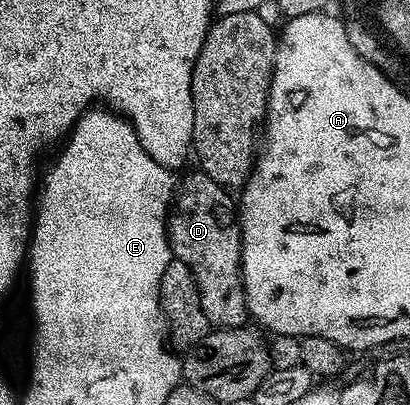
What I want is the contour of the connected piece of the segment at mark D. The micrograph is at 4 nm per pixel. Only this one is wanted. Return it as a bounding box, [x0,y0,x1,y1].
[167,170,249,330]

